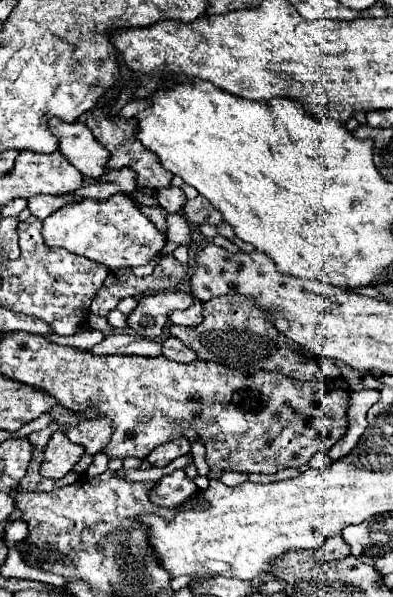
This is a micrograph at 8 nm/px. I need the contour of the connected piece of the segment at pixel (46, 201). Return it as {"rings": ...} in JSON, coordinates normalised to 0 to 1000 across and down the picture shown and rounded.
{"rings":[[[168,323],[168,327],[97,327],[97,330],[76,330],[71,333],[71,350],[87,363],[97,367],[117,367],[122,360],[132,360],[142,350],[173,343],[173,340],[198,340],[209,337],[209,330],[188,330],[188,323]]]}

